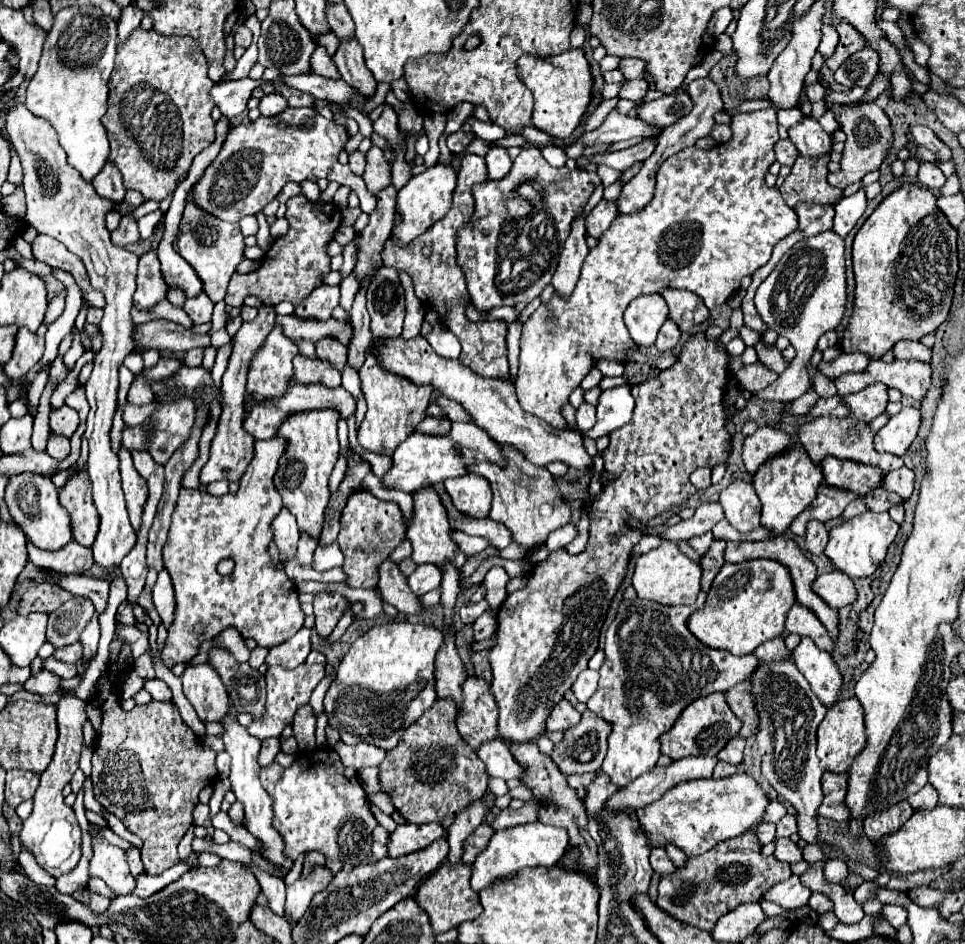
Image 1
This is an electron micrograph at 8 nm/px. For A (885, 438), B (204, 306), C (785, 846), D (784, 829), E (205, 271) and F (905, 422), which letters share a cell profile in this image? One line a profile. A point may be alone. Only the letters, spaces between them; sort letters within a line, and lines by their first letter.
A F
B
C
D
E

